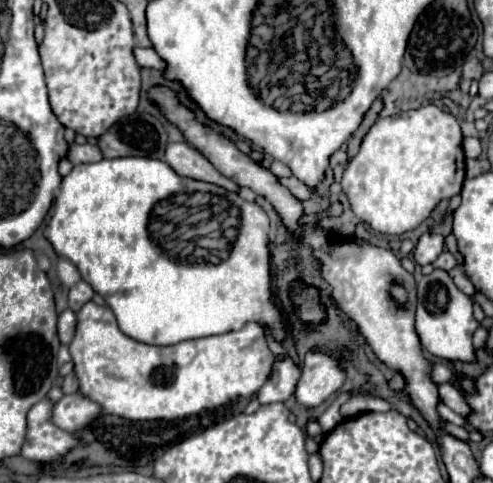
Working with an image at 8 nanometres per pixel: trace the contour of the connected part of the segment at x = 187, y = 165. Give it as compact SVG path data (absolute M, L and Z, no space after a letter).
M169 143L163 159L181 177L191 177L191 179L215 183L219 187L225 187L227 191L237 191L239 189L237 183L233 183L231 179L219 175L219 171L215 171L215 167L207 159L203 159L203 155L199 155L199 151L195 151L187 143Z

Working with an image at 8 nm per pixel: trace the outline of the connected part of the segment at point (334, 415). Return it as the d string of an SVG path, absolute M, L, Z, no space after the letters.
M339 395L339 397L331 403L331 407L319 417L319 425L321 425L323 433L331 433L331 431L343 421L343 415L339 413L339 407L341 407L347 399L349 399L349 395Z

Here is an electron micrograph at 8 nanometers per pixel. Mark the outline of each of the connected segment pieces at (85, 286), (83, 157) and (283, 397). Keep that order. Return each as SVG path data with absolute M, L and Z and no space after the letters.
M79 281L69 289L69 309L79 311L79 307L83 307L83 303L91 301L93 297L93 289L87 281Z
M71 143L67 157L69 157L69 161L71 161L73 165L79 165L79 163L93 163L93 161L103 159L99 147L97 147L97 145L91 145L91 143L85 143L85 145Z
M285 357L285 361L281 363L275 363L271 379L257 391L259 403L261 401L287 401L295 391L299 373L301 373L299 367L289 357Z

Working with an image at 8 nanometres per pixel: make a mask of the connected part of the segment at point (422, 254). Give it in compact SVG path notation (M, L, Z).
M425 233L421 235L415 251L413 251L413 257L419 265L427 265L427 263L433 263L439 253L443 251L443 245L445 245L445 239L443 235L439 233Z

